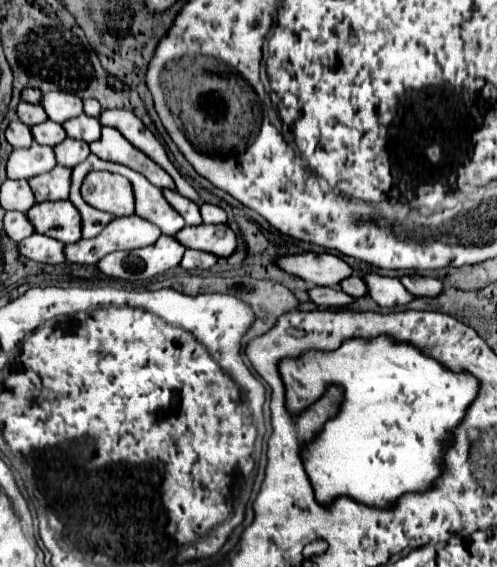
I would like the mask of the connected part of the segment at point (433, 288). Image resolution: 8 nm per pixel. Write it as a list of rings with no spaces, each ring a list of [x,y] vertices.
[[[402,276],[400,282],[404,284],[404,288],[414,294],[414,296],[424,296],[424,298],[434,298],[438,294],[442,294],[444,284],[438,278],[430,278],[430,276]]]

